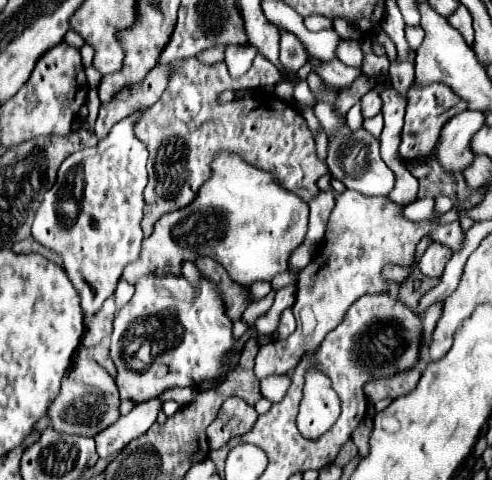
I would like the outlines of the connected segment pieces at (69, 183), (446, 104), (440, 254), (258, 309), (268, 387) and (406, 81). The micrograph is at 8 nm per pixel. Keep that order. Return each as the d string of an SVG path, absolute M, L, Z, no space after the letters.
M135 111L127 119L119 121L95 147L81 149L65 159L59 167L57 183L51 187L51 191L47 191L45 201L41 203L33 221L33 239L61 255L67 277L81 297L85 315L95 315L95 311L99 311L103 301L113 295L125 265L135 261L141 251L143 231L139 223L143 217L143 187L147 185L147 147L143 147L133 133L135 119L139 119L141 113L143 111Z
M413 83L407 91L407 113L405 113L405 125L401 131L399 155L409 163L415 159L431 157L431 151L437 143L441 127L461 111L467 111L467 101L463 101L459 95L455 95L447 85L431 83L431 85L423 87L423 85Z
M433 243L427 247L427 251L423 253L423 257L419 259L417 267L419 271L429 277L429 279L439 279L443 275L445 263L451 257L453 251L447 251L447 247L439 247L439 243Z
M269 293L267 297L263 297L261 301L257 301L257 303L249 305L249 307L243 311L243 315L241 315L241 317L249 327L255 323L255 319L257 319L257 317L261 317L265 311L269 311L269 307L273 305L273 297L275 297L275 293Z
M271 377L271 379L263 379L261 381L261 387L259 387L259 393L263 399L271 401L271 403L277 403L283 399L283 395L287 393L287 387L291 385L291 379L289 377Z
M391 61L389 77L391 77L391 85L403 95L403 91L407 91L407 87L415 79L415 63L413 61Z

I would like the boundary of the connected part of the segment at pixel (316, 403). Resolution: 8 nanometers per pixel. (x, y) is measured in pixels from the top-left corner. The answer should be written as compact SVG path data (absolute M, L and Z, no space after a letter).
M311 367L305 375L303 399L297 415L297 429L305 439L317 439L333 427L341 413L339 397L331 387L331 379Z

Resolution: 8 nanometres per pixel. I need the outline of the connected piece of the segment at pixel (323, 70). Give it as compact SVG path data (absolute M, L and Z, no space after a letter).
M331 59L329 63L321 63L315 73L329 87L347 87L347 83L351 83L359 77L361 69L347 67L339 59Z

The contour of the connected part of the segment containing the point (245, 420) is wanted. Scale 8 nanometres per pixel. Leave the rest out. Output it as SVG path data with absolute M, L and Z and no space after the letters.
M235 397L227 399L219 409L215 421L207 427L209 449L211 451L221 449L225 443L229 443L229 439L249 433L257 417L259 417L257 411L251 405L243 403L243 399L235 399Z

